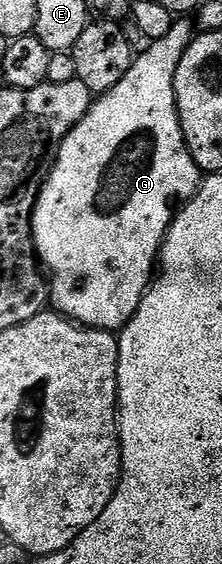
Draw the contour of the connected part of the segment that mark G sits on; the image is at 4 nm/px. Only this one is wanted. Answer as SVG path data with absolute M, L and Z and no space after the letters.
M176 20L176 23L173 24L172 28L164 35L161 36L160 39L157 40L156 43L153 44L152 47L149 48L148 51L145 52L144 55L137 57L135 61L133 61L132 66L126 72L126 76L124 79L118 83L115 88L108 91L106 94L101 94L99 97L93 101L92 105L88 108L88 114L82 119L82 121L75 126L66 137L64 137L64 143L60 146L60 152L56 155L56 161L52 163L52 173L48 175L46 181L44 181L44 187L40 189L40 197L36 200L36 212L32 216L32 237L34 239L35 249L38 251L39 257L42 259L43 265L47 267L49 266L52 269L52 278L50 274L50 302L53 307L59 313L63 314L64 317L72 319L74 322L79 322L82 326L91 326L93 330L110 330L113 332L119 332L124 329L125 326L128 325L128 322L136 315L138 312L138 308L140 307L140 301L144 299L144 295L148 293L150 289L150 283L154 278L154 267L158 262L158 255L164 245L164 235L167 234L169 226L172 224L172 219L174 217L174 209L172 210L172 205L177 203L183 204L188 201L189 198L193 198L196 195L196 191L200 188L200 183L202 181L202 171L199 166L196 165L196 162L192 158L191 152L188 150L188 144L184 141L184 129L180 126L180 113L176 110L176 69L178 68L178 64L182 60L182 56L184 55L184 49L186 49L190 43L192 43L194 37L194 26L193 23L188 20Z

